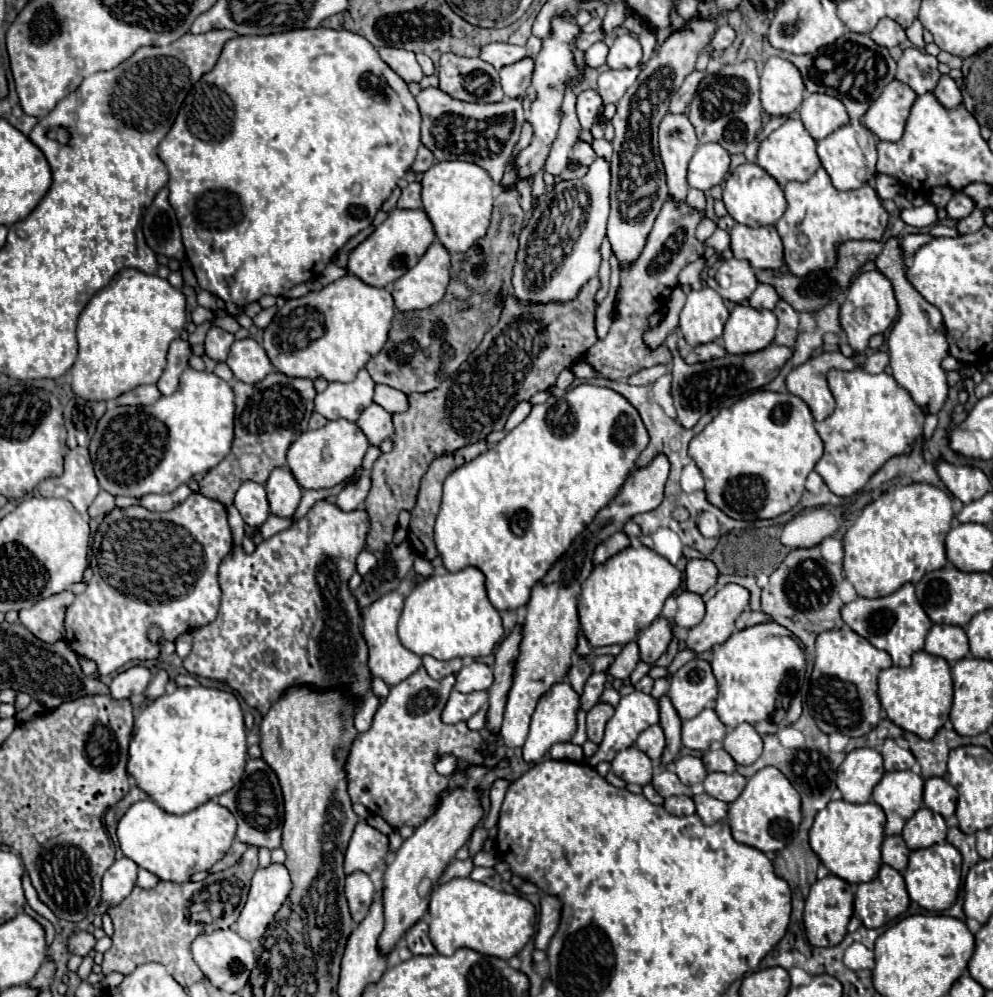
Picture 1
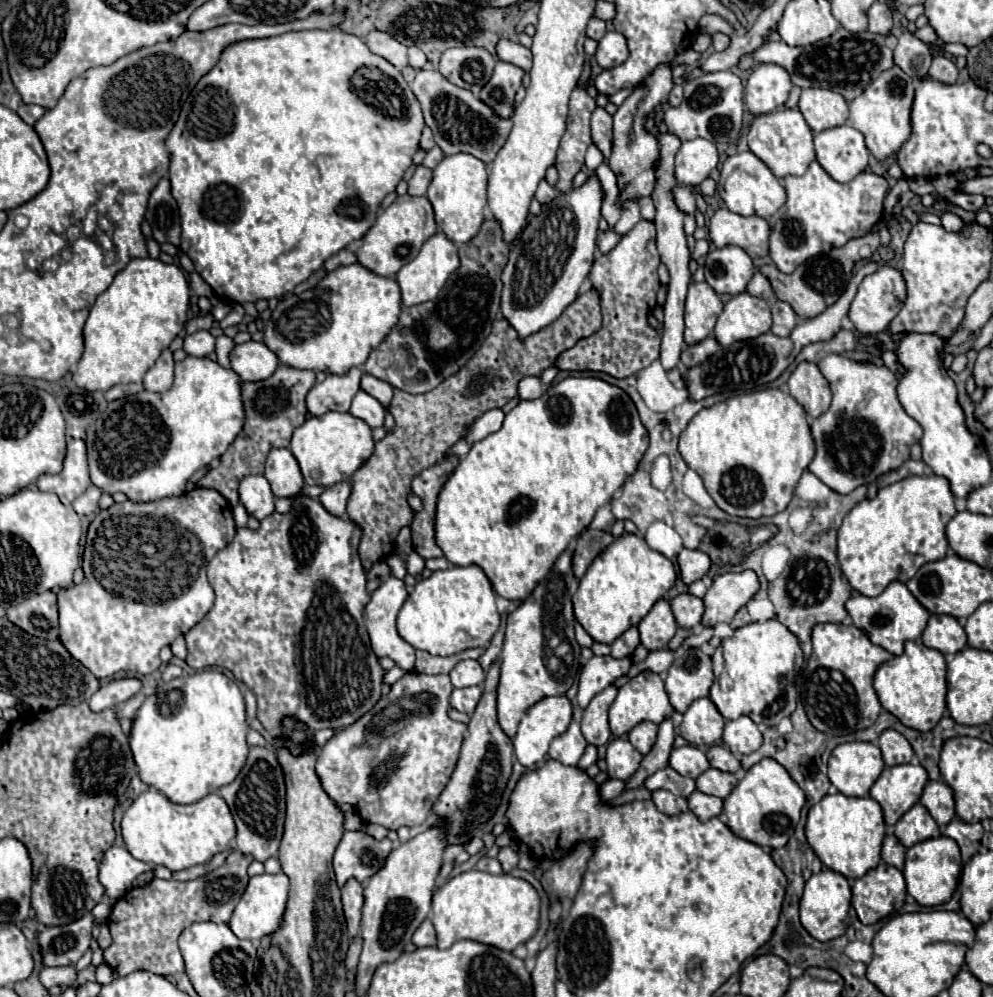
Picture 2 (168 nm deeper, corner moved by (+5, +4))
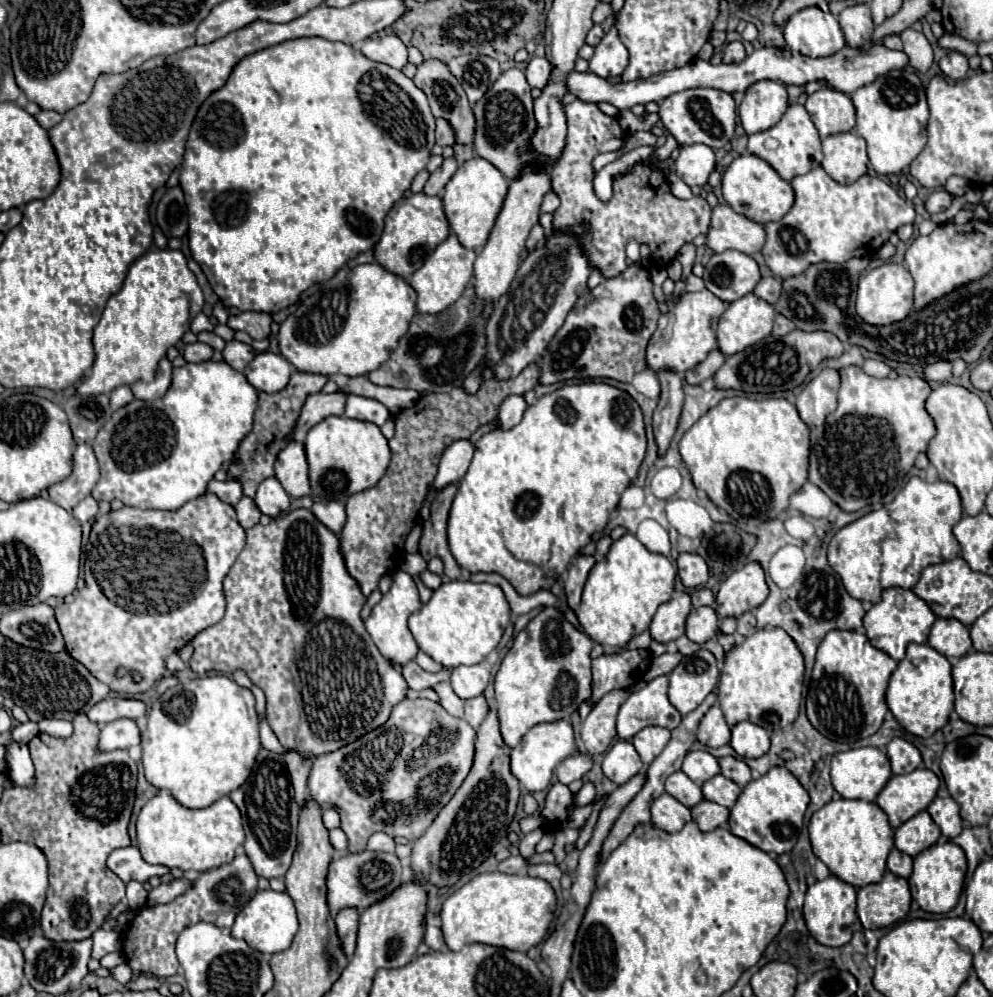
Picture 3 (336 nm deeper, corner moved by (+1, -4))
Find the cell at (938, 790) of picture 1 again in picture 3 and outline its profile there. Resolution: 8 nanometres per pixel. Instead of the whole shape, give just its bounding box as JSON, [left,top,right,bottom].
[927,796,963,838]

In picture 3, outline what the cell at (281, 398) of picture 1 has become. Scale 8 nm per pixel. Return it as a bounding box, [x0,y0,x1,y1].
[227,372,327,496]

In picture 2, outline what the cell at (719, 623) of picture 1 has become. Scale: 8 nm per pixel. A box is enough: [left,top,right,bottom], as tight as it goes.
[703,570,759,626]

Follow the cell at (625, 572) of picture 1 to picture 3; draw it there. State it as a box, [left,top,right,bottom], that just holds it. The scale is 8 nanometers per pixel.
[577,534,677,648]

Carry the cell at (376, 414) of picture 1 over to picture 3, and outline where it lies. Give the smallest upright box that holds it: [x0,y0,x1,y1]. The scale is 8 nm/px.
[345,394,391,426]

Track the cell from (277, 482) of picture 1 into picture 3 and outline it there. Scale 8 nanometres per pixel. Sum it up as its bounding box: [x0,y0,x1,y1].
[275,440,309,498]

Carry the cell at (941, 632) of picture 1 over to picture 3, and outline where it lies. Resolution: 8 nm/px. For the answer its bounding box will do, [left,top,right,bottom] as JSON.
[929,618,971,660]

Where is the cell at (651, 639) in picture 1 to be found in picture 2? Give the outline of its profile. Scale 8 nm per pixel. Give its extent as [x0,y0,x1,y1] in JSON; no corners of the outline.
[639,600,677,650]

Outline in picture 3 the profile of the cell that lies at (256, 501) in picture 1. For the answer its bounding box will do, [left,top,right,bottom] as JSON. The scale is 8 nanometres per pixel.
[253,476,291,518]

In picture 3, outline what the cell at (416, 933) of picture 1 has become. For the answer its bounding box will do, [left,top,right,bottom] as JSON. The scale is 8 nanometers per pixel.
[423,924,445,950]

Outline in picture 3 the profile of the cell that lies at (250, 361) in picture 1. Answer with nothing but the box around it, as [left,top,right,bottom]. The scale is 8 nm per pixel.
[243,352,293,394]

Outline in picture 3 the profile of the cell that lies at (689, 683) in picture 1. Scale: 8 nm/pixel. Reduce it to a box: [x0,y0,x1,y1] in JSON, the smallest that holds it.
[669,650,717,716]

